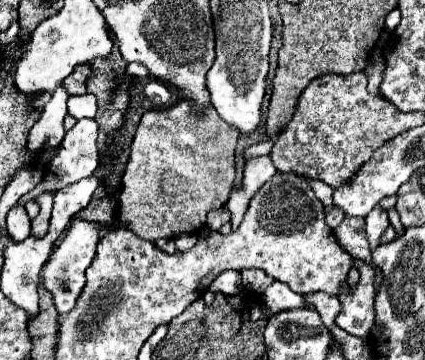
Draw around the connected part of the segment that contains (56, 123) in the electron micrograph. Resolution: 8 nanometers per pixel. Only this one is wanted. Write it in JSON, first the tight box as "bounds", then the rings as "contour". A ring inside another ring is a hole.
{"bounds":[27,87,67,153],"contour":[[[57,87],[51,101],[45,105],[39,121],[31,127],[27,137],[27,149],[37,153],[43,147],[59,147],[61,139],[65,137],[63,121],[67,117],[67,91],[65,87]]]}

